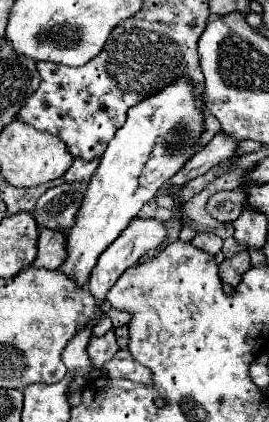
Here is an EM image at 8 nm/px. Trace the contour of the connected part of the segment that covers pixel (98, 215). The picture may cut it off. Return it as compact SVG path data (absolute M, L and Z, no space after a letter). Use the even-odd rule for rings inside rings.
M181 77L171 83L171 87L131 107L125 125L107 145L81 201L75 225L65 229L67 257L59 271L73 279L77 287L87 285L99 255L119 237L129 221L137 217L141 207L183 167L183 163L201 149L197 141L199 133L203 133L203 113L195 105L193 91L193 85Z

